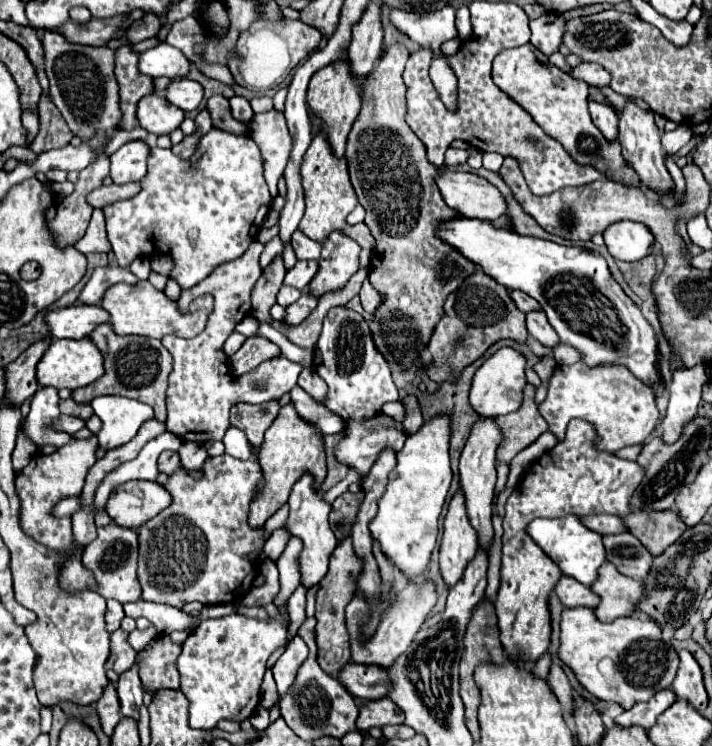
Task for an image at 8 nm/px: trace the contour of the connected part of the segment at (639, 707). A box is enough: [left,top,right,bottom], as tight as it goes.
[616,688,676,730]

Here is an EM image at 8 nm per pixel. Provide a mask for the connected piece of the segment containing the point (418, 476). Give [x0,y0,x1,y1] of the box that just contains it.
[370,414,452,580]

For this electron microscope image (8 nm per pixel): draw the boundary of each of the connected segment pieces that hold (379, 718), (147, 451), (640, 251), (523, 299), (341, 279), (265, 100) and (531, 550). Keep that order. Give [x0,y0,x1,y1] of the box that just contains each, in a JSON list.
[[358,696,404,730],[92,432,182,514],[604,220,654,262],[510,290,538,312],[310,230,360,296],[250,96,273,114],[494,418,644,662]]

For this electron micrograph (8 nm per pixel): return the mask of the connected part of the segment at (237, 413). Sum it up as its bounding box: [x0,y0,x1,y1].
[230,400,280,448]

